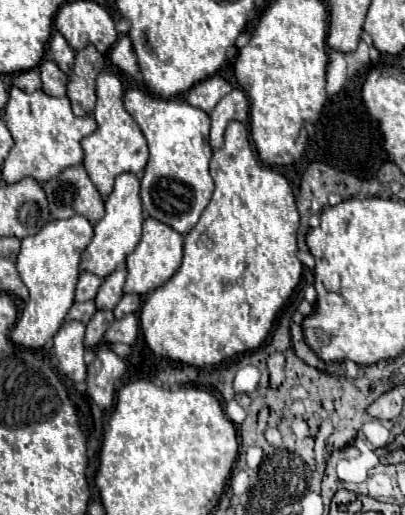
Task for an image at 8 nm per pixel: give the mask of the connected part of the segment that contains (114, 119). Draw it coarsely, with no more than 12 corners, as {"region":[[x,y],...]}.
{"region":[[114,74],[96,78],[96,132],[84,168],[102,196],[140,174],[148,146]]}

